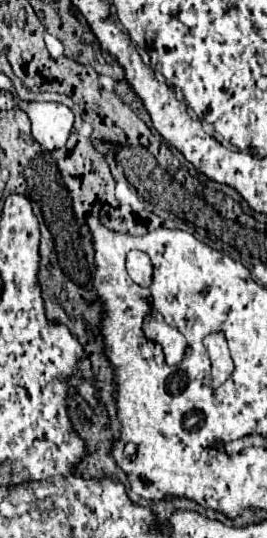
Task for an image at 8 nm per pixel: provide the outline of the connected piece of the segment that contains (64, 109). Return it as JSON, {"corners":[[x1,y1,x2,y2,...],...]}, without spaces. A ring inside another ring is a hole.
{"corners":[[22,102,30,110,31,133,44,150,58,150,66,144,74,114,68,106,58,102]]}

